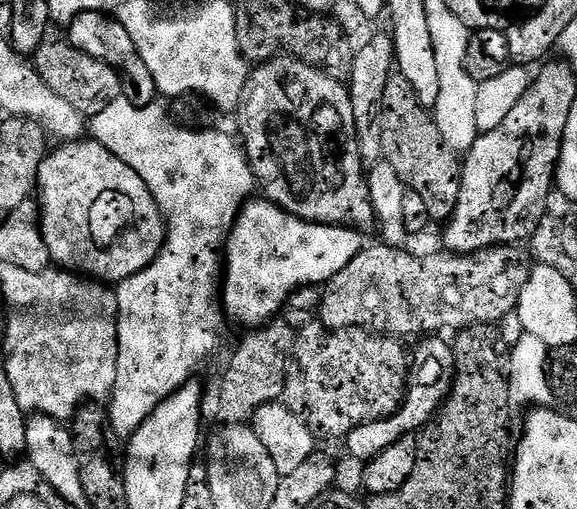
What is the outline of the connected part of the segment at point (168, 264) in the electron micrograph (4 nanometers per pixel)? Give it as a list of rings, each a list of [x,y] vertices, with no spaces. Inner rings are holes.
[[[124,96],[110,103],[106,111],[90,121],[90,133],[94,140],[102,143],[106,151],[118,155],[126,167],[134,167],[142,183],[150,187],[150,195],[154,195],[158,203],[166,230],[164,246],[150,267],[115,286],[120,312],[118,379],[114,383],[107,410],[108,418],[121,439],[135,433],[163,401],[195,378],[192,376],[196,369],[203,367],[207,357],[215,355],[220,345],[220,332],[226,326],[225,314],[218,304],[218,294],[222,289],[222,254],[226,249],[226,238],[240,216],[242,206],[255,194],[252,192],[257,192],[258,182],[237,138],[216,132],[215,128],[203,131],[183,129],[160,103],[139,109]]]

